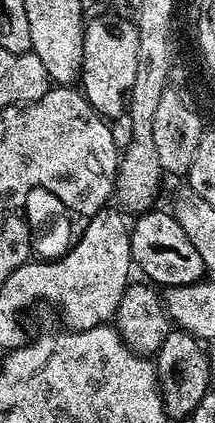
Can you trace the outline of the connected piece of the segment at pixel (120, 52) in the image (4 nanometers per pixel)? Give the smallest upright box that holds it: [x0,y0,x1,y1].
[80,19,141,121]

